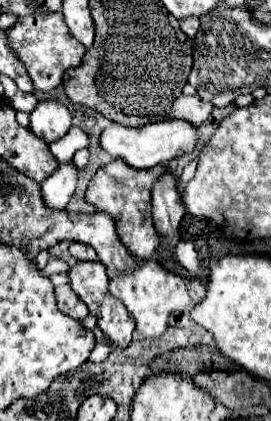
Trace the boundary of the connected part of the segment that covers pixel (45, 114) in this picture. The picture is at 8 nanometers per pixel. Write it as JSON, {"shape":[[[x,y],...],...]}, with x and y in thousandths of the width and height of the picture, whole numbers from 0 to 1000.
{"shape":[[[159,235],[122,259],[107,302],[137,325],[151,325],[159,335],[188,340],[188,335],[225,330],[255,311],[262,268],[210,235]]]}

